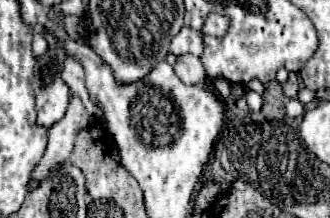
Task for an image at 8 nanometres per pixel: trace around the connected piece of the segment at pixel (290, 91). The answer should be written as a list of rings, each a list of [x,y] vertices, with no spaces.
[[[291,72],[289,78],[287,78],[287,82],[283,84],[283,92],[289,98],[297,98],[297,90],[299,90],[299,74]]]

